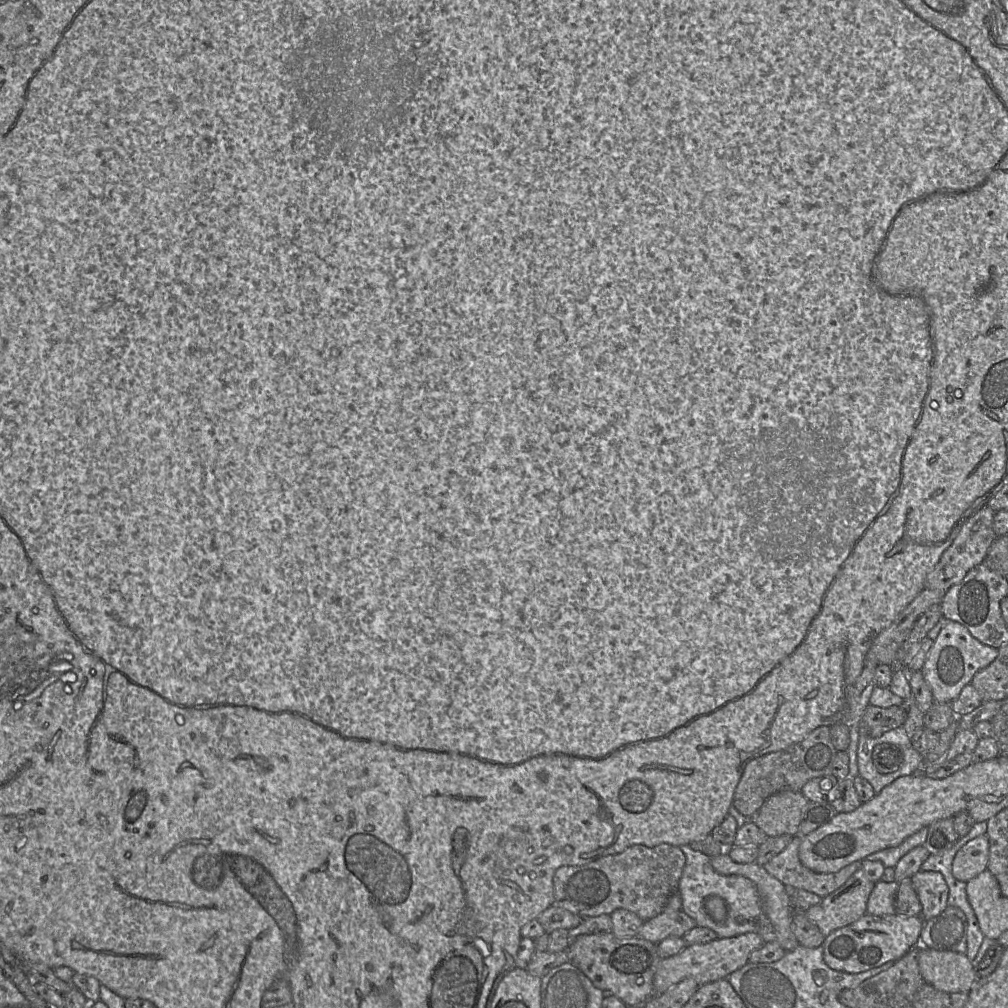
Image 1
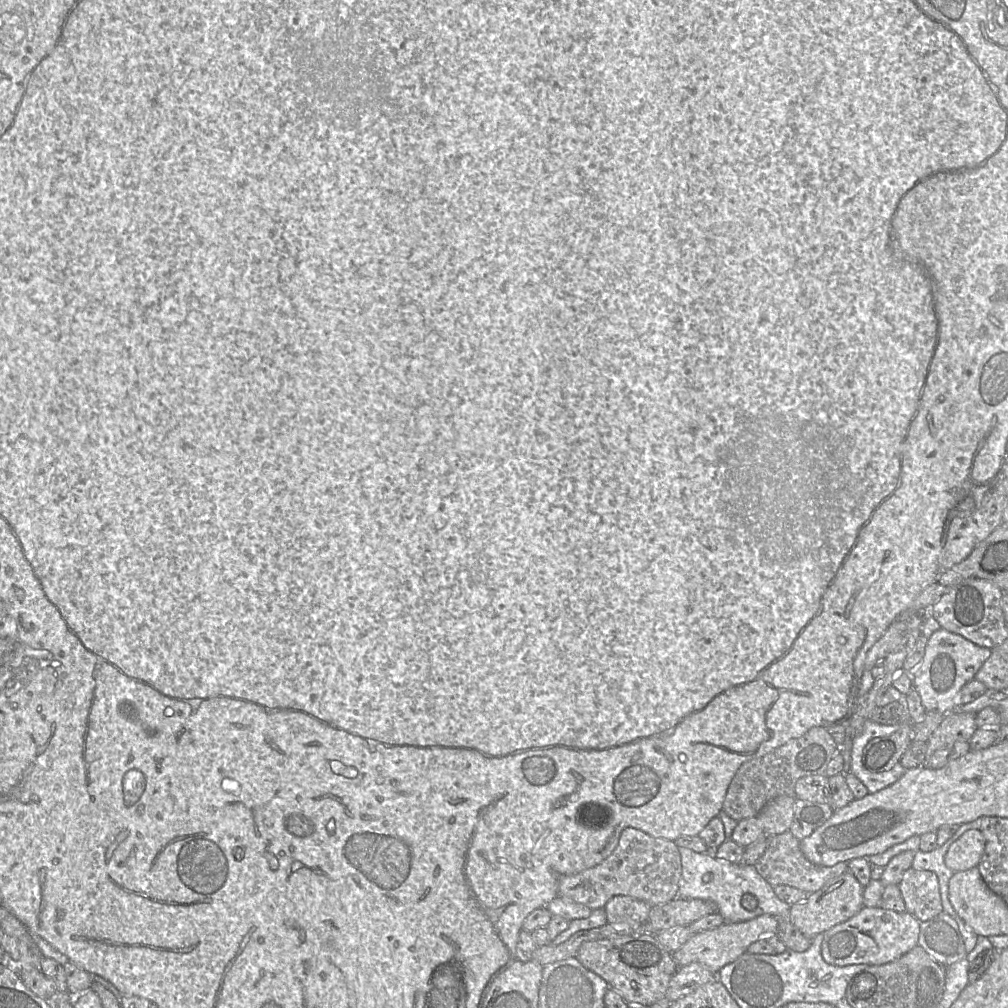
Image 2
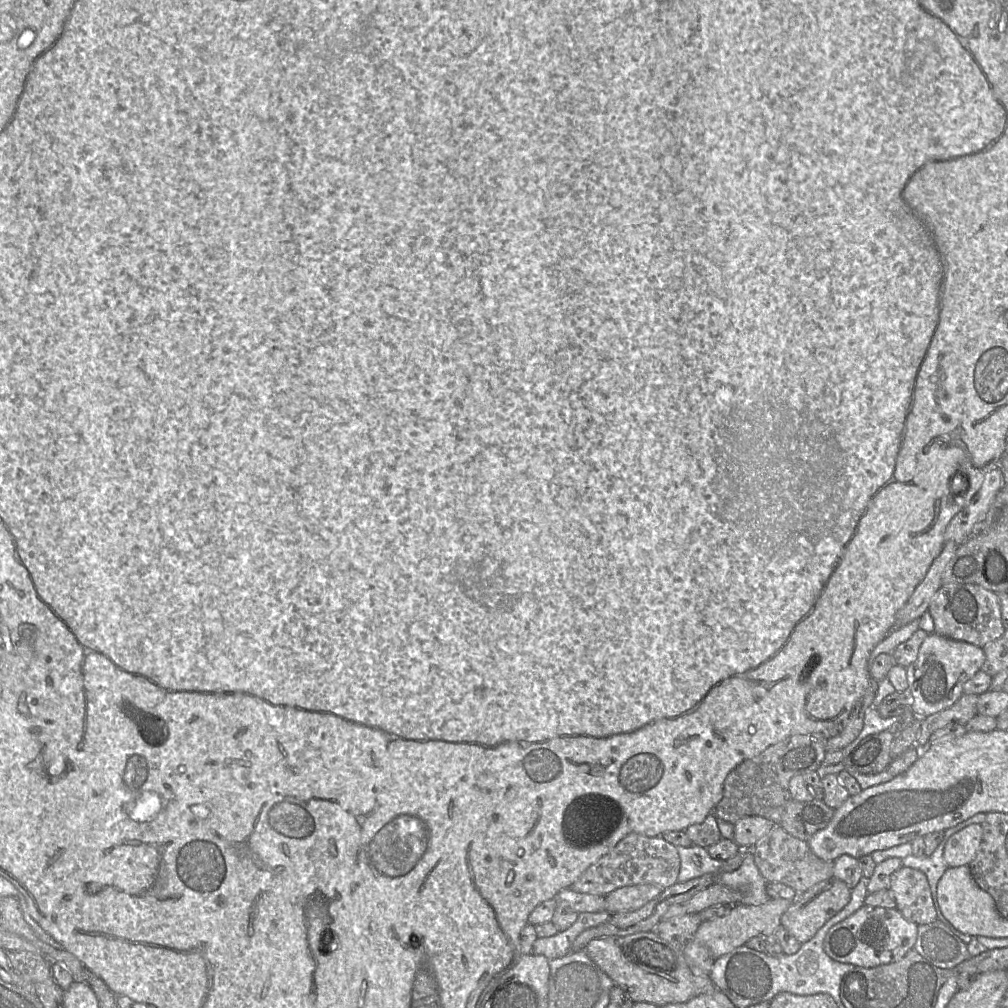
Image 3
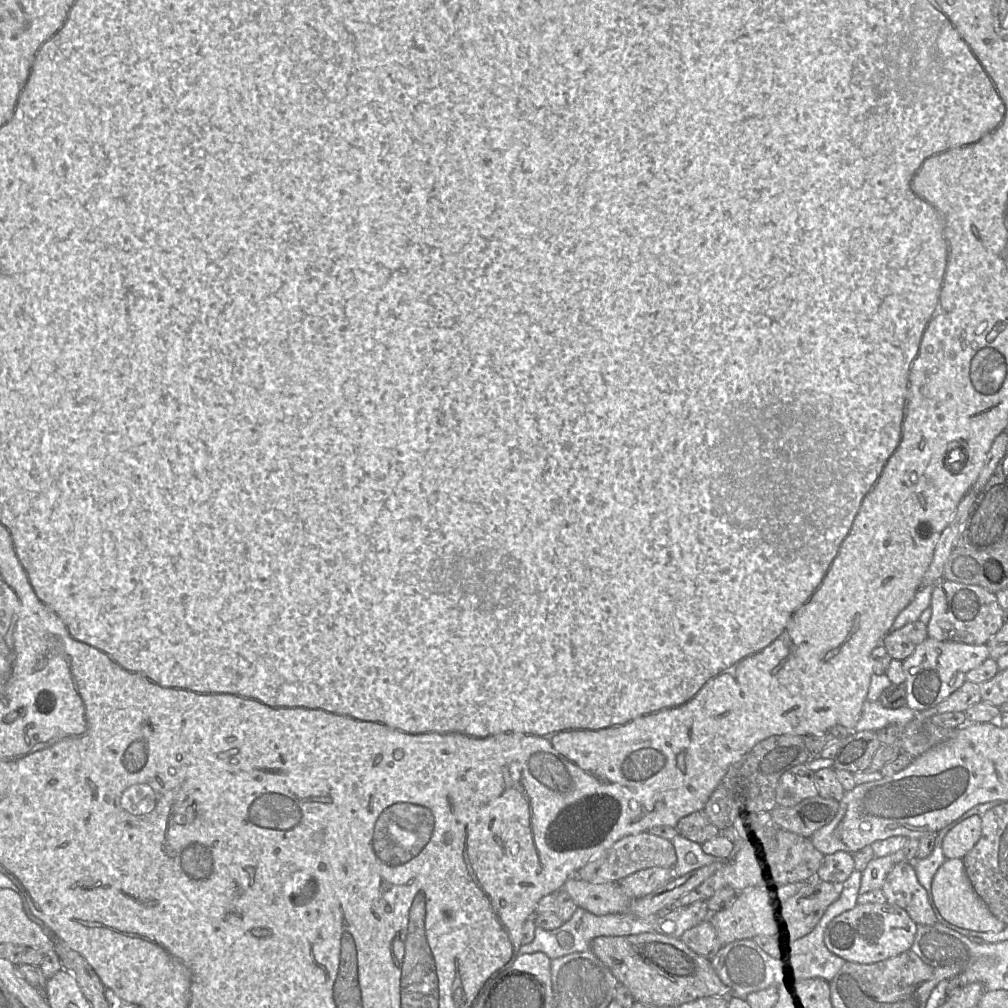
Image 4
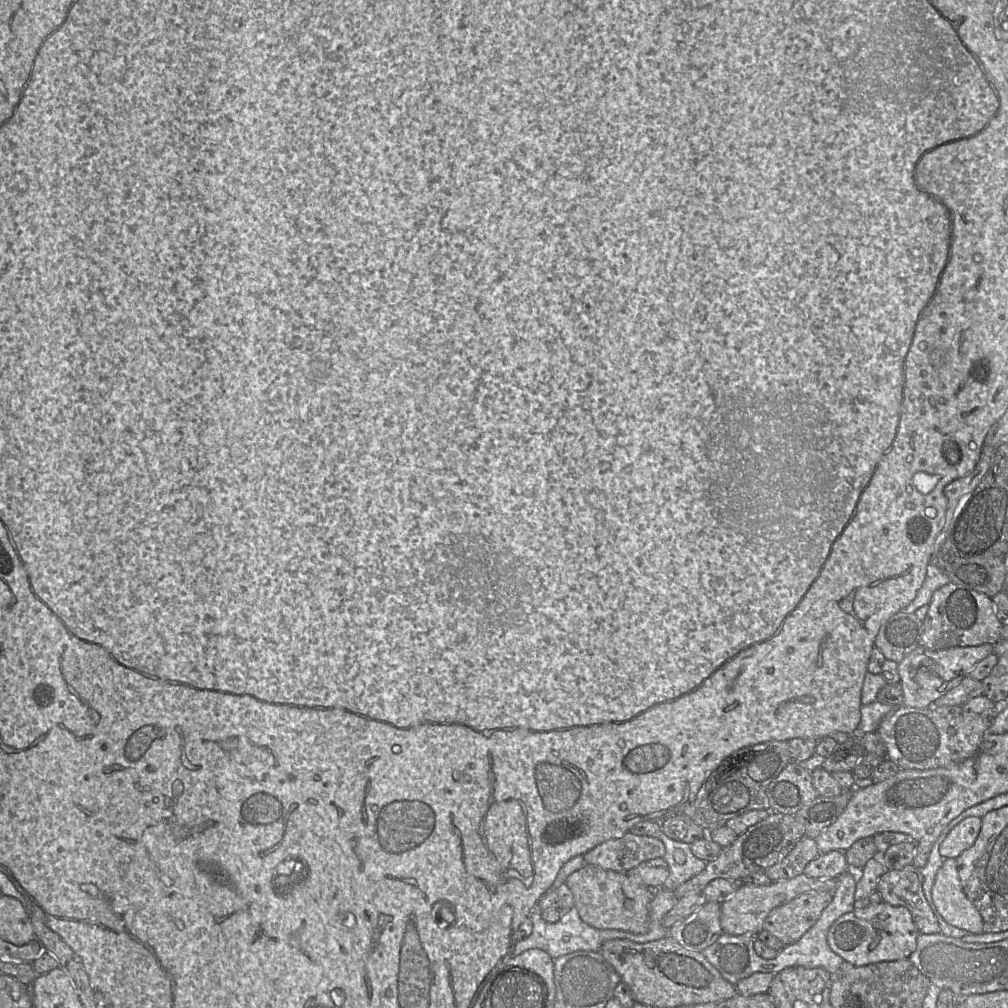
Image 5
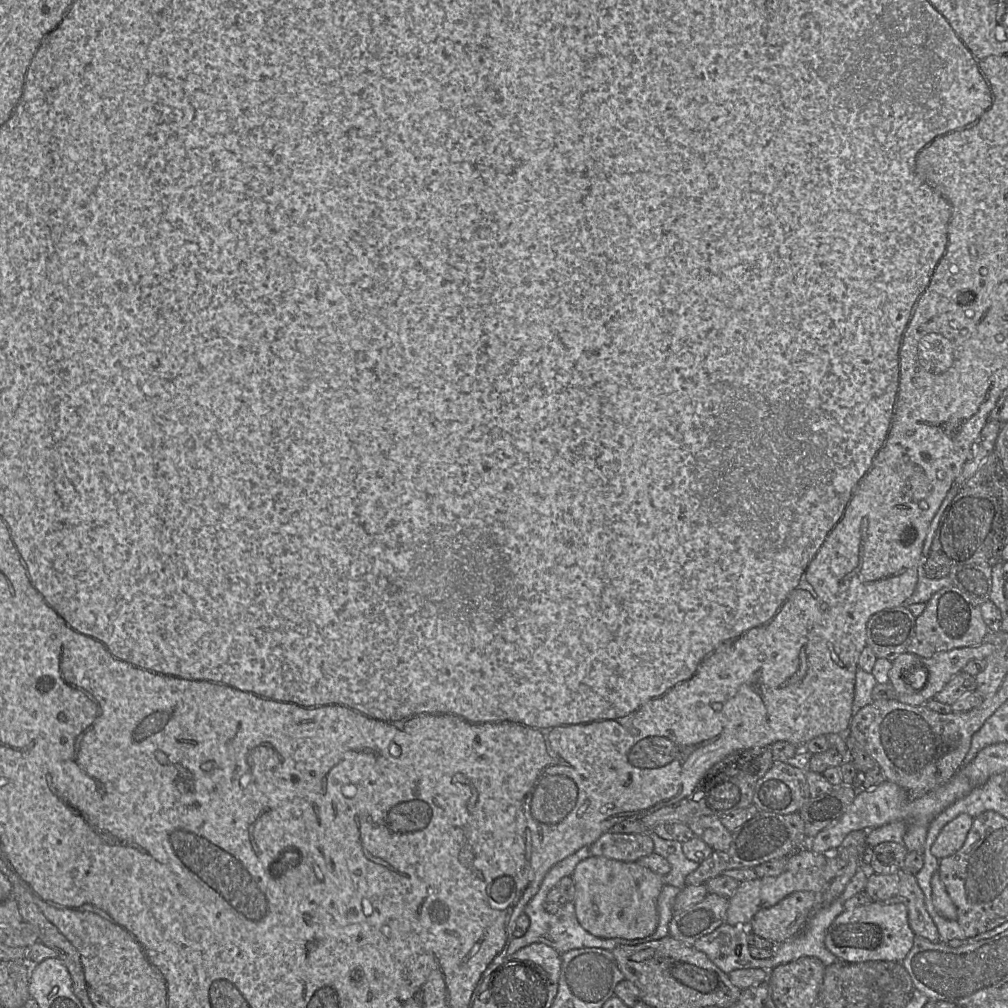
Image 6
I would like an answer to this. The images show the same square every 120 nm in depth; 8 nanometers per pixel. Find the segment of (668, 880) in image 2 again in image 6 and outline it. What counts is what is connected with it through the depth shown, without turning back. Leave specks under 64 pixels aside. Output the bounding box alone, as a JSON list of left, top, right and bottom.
[590,832,654,862]

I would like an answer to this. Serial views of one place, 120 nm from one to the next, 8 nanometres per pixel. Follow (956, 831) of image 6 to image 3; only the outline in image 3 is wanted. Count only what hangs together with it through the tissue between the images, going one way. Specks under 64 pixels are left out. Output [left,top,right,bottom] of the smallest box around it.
[944,823,982,867]

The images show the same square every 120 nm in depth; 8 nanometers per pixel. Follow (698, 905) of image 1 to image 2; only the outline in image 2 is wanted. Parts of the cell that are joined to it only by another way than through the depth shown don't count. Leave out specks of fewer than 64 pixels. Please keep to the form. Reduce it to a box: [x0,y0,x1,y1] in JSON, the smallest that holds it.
[678,847,791,923]

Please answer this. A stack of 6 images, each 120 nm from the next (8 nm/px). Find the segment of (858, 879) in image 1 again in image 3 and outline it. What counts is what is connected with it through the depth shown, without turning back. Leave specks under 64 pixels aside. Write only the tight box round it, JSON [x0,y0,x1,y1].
[781,877,851,944]

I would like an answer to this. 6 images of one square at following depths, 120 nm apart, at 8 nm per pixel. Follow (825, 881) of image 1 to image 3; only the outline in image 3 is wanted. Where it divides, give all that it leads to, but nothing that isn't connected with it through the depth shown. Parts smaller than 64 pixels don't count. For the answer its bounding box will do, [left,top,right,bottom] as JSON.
[750,825,833,893]

